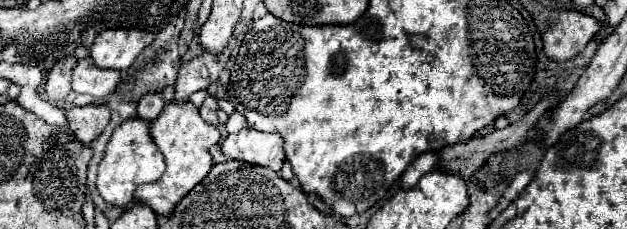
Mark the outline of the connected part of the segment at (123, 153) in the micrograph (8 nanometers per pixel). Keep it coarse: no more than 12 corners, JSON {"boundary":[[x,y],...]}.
{"boundary":[[127,119],[99,163],[97,191],[129,205],[165,173],[151,123]]}

